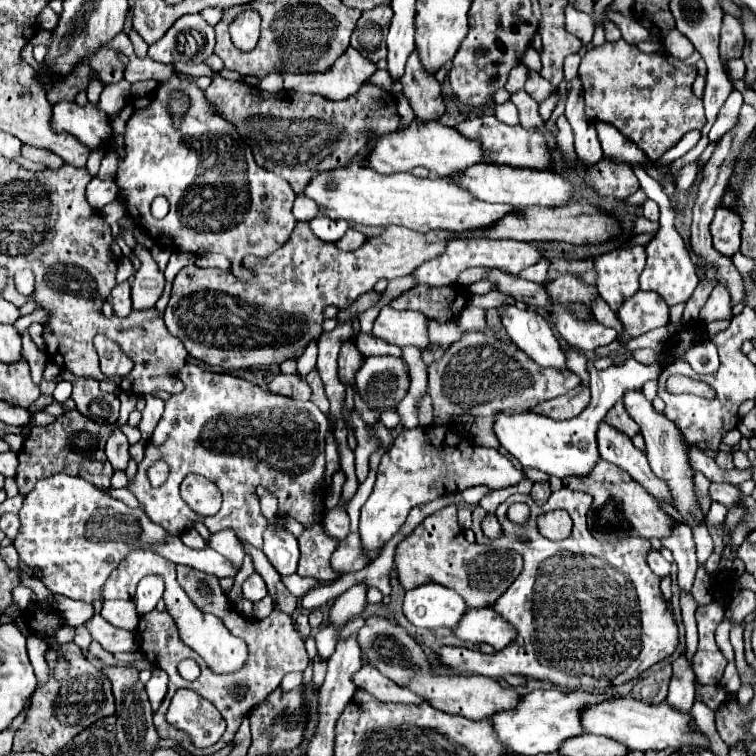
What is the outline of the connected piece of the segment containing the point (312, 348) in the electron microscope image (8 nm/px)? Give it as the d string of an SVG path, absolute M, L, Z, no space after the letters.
M312 341L312 343L308 345L308 349L304 351L304 355L298 359L298 363L296 363L296 373L298 373L300 377L306 377L306 375L312 371L314 365L316 365L316 343Z

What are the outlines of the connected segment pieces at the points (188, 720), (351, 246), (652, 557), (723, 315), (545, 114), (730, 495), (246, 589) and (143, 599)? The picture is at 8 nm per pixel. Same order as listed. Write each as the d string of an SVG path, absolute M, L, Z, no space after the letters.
M192 689L176 691L166 719L176 729L188 733L196 747L214 745L226 729L226 721L222 721L218 709L204 697L196 695Z
M348 229L346 231L346 235L336 243L342 251L354 251L354 249L358 249L358 247L362 247L362 243L364 243L364 235L360 233L360 231L354 231L354 229Z
M654 549L648 553L648 565L650 565L652 573L656 573L660 579L670 575L670 563L658 551L654 551Z
M718 285L710 293L710 299L706 301L706 305L702 307L700 321L702 323L710 323L710 321L716 321L716 319L728 319L730 313L732 313L730 295L726 293L726 289L722 285Z
M554 91L554 93L552 93L548 99L544 99L544 101L540 103L540 109L538 109L538 113L540 113L542 121L548 121L548 119L550 119L550 115L552 115L554 107L558 105L558 101L560 101L560 95L558 95L558 91Z
M710 483L710 499L712 501L718 501L726 507L734 507L742 495L742 491L736 487L736 485L730 485L730 483Z
M252 573L244 583L242 583L242 593L246 599L250 599L252 603L260 601L266 597L266 583L258 573Z
M156 575L144 577L138 583L138 591L134 595L134 603L136 603L138 613L146 615L146 613L154 611L156 603L162 599L162 593L164 593L164 581L160 577L156 577Z

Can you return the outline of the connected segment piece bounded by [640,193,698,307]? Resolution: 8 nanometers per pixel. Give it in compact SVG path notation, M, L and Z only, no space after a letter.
M662 193L652 195L652 199L660 203L662 215L660 215L660 229L658 229L656 237L646 245L648 259L646 259L646 267L640 275L640 289L658 293L668 303L668 307L672 307L672 305L678 305L678 303L684 303L690 299L690 295L694 293L694 289L698 285L698 275L696 275L696 267L692 265L690 253L688 253L682 237L674 229L674 211L670 209L670 199Z

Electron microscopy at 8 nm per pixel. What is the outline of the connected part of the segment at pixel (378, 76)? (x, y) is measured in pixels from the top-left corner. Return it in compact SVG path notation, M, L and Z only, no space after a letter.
M382 69L382 71L376 71L372 77L370 77L370 83L374 83L374 85L378 85L378 87L382 87L382 89L386 89L386 91L390 91L390 87L392 87L392 79L390 79L390 75L388 75L388 71L386 69Z

